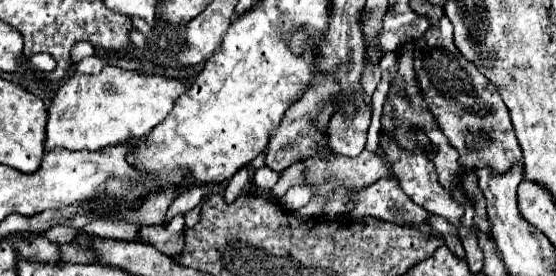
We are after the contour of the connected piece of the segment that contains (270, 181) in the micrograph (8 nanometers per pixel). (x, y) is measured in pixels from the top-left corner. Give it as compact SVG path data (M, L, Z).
M262 167L262 169L256 171L256 177L254 177L254 185L256 187L260 187L260 189L272 189L276 185L276 181L278 181L278 175L272 169Z

